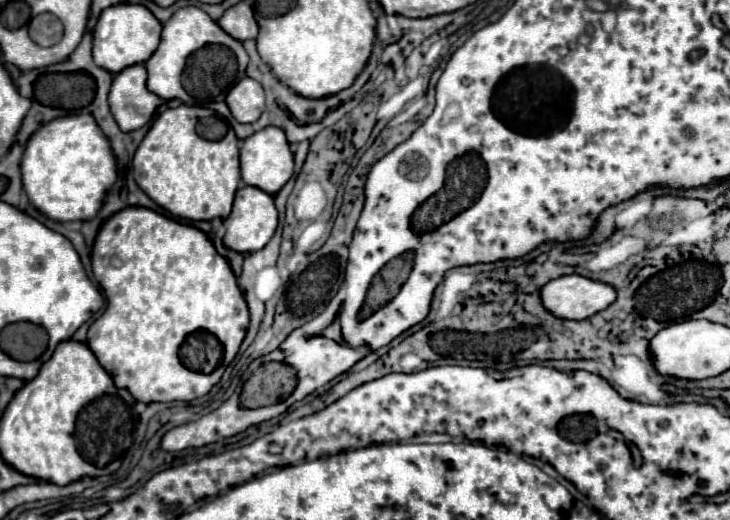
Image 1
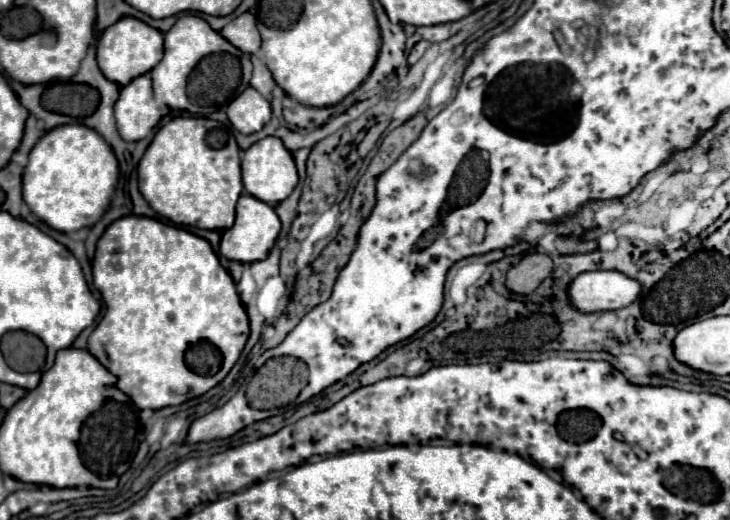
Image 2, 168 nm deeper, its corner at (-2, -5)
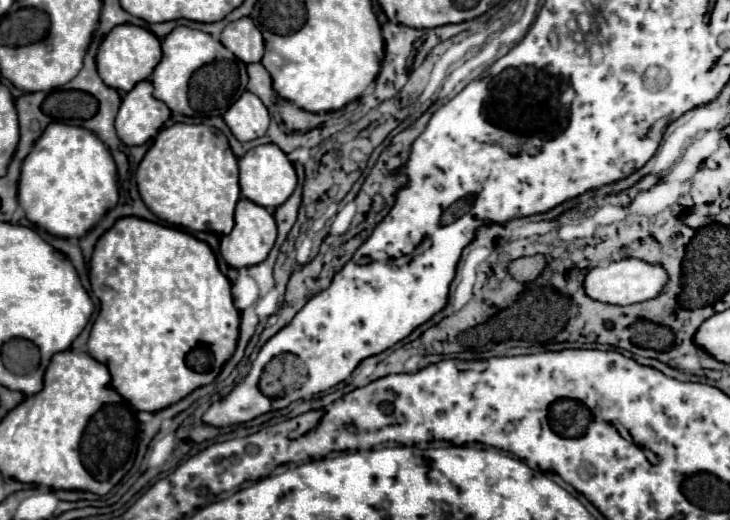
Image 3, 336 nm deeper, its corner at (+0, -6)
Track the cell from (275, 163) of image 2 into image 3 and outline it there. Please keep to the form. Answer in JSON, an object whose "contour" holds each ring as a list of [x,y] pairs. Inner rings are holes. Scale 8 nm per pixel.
{"contour":[[[262,144],[246,152],[246,156],[238,158],[239,185],[242,196],[264,206],[264,208],[278,208],[284,204],[296,188],[296,172],[292,162],[276,144]]]}

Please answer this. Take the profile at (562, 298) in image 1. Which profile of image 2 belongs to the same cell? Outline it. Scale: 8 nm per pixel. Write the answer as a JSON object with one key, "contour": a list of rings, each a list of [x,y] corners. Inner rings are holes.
{"contour":[[[586,271],[580,273],[568,289],[576,309],[596,313],[614,311],[638,299],[642,283],[622,271]]]}

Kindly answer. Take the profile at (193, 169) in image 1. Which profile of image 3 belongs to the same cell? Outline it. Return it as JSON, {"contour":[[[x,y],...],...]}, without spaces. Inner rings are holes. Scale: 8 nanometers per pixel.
{"contour":[[[180,122],[162,128],[136,170],[136,182],[146,206],[168,224],[214,234],[228,234],[234,226],[234,206],[240,198],[238,158],[214,126]]]}

